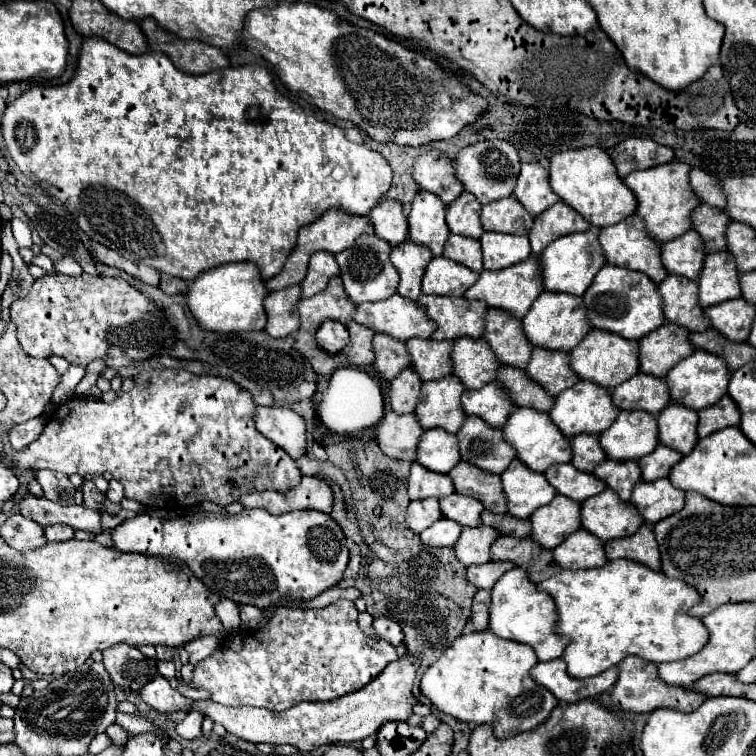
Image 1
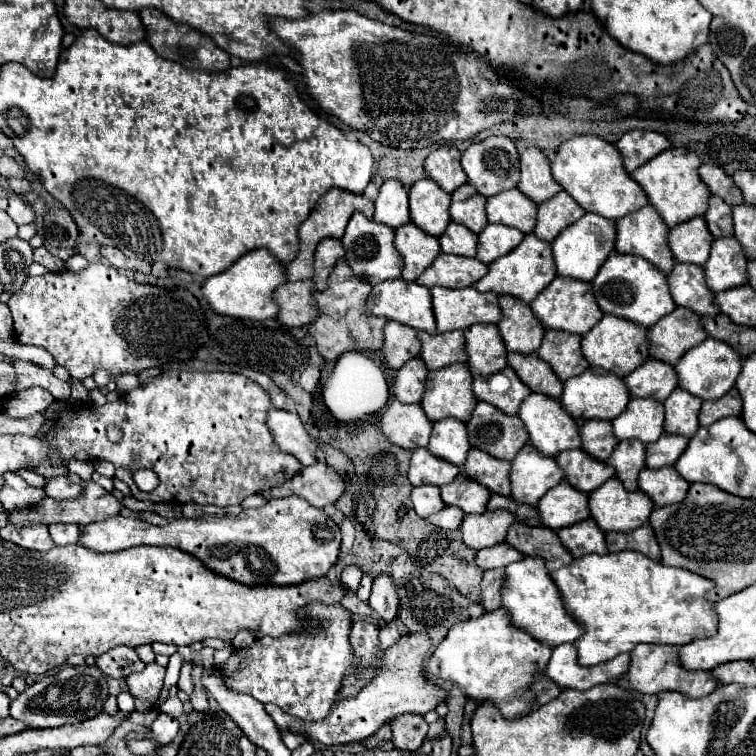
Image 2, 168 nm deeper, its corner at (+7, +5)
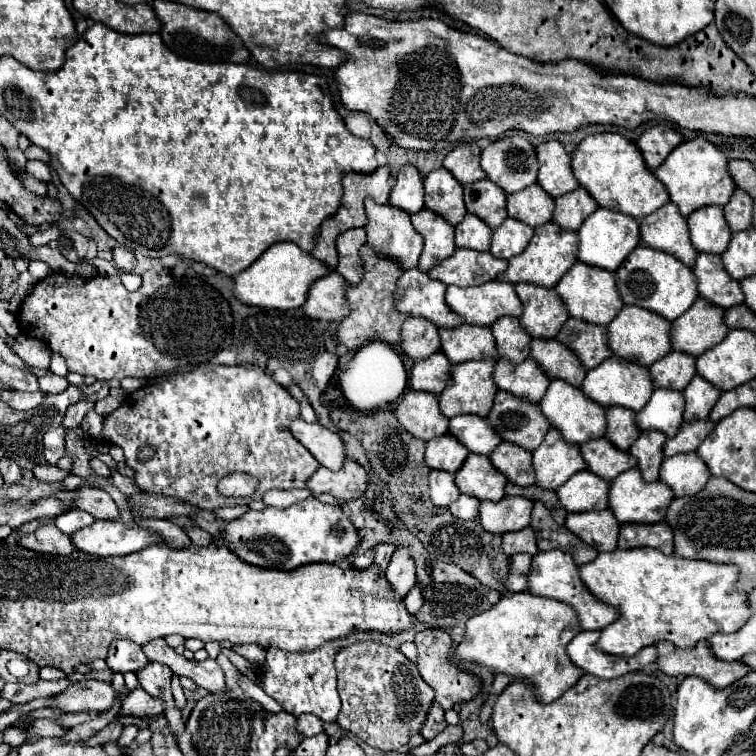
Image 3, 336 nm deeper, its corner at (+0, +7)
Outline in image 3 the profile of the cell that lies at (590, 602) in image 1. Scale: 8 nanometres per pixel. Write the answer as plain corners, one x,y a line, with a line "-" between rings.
651,547
629,549
629,551
615,549
609,553
599,553
597,559
579,567
579,577
593,597
619,611
619,619
615,619
611,625
601,629
595,647
609,655
631,657
643,647
649,647
657,641
671,641
679,649
689,649
697,641
709,639
713,633
735,633
749,617
747,593
739,593
733,587
737,581
737,573
739,571
735,565
691,561
677,555
667,557

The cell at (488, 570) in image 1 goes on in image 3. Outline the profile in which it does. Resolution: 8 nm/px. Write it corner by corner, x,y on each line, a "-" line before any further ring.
527,527
523,531
515,531
515,533
505,533
503,535
503,543
501,549
507,557
515,555
515,553
529,553
529,555
537,555
537,545
535,545
535,533

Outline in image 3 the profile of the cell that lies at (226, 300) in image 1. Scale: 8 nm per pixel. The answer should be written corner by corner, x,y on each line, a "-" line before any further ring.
275,243
251,267
233,279
233,295
243,305
255,305
261,309
295,309
305,303
309,283
327,275
329,271
329,267
311,257
311,253
301,251
297,245

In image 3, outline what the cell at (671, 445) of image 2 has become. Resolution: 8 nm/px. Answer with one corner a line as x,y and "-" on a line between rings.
709,419
683,423
679,433
665,441
663,455
665,457
673,457
673,455
679,455
679,453
693,453
713,427
715,427
715,423
711,423

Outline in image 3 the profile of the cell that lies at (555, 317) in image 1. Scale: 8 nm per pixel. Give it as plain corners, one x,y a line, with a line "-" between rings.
575,263
555,285
555,293
563,301
563,305
569,311
569,317
593,323
593,325
607,325
615,319
615,315
621,311
623,301
615,289
615,273
605,269
593,269
589,265

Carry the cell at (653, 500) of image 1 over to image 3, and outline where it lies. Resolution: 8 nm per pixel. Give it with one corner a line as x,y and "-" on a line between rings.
683,453
677,457
663,459
659,471
659,481
669,485
675,497
699,493
709,481
709,477
709,469
701,459
697,459
695,453

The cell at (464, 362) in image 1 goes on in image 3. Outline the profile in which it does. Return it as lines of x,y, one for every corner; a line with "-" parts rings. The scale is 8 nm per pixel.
501,317
491,325
491,333
497,343
497,359
507,359
511,365
519,365
529,355
531,337
521,329
517,317

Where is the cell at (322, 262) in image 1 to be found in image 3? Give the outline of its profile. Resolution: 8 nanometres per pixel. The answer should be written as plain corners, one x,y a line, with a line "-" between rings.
349,229
337,237
339,265
335,271
347,281
347,285
357,285
363,275
359,247
365,243
365,229

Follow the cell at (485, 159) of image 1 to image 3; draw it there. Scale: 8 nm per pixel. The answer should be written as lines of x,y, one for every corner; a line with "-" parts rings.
519,135
503,137
481,151
481,169
505,193
521,191
537,181
533,145

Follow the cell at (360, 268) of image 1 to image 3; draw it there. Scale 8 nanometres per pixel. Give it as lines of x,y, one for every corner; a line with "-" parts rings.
365,199
365,211
367,211
367,245
379,255
395,261
403,271
417,267
421,249
423,249
423,239
415,233
409,213
387,205
377,205
373,199

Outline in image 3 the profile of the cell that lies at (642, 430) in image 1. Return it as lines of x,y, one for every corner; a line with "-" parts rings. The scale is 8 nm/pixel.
655,389
649,403
637,413
635,423
641,431
655,429
673,437
683,423
685,399
681,391
673,389

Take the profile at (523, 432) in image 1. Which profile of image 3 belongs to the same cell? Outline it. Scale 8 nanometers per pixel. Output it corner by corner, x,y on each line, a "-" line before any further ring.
551,381
547,393
539,401
539,407
543,417
551,423
551,427
555,427
561,433
561,437
571,445
581,445
605,435
605,409
601,409
601,405
593,405
593,401
583,397
581,389
567,385
565,381

